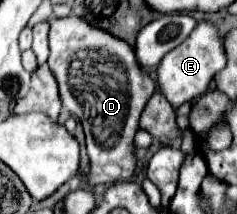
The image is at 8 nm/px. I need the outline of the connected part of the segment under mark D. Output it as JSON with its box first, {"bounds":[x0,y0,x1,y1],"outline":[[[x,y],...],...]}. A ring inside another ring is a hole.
{"bounds":[47,17,155,185],"outline":[[[47,17],[49,21],[49,69],[59,85],[63,107],[75,115],[87,137],[91,159],[89,185],[125,181],[135,171],[133,137],[139,129],[139,117],[145,103],[155,93],[155,81],[137,65],[133,49],[111,33],[69,17]],[[119,77],[125,77],[121,83]]]}

